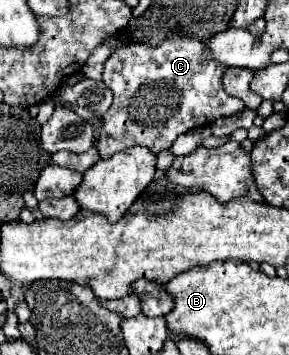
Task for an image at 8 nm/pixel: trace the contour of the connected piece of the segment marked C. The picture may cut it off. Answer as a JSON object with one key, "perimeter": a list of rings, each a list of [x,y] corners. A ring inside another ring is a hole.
{"perimeter":[[[168,34],[168,38],[160,46],[142,46],[142,44],[128,44],[126,48],[116,50],[104,64],[104,82],[114,90],[114,104],[102,118],[102,128],[98,140],[94,142],[100,158],[110,158],[112,154],[126,150],[130,146],[146,146],[154,154],[164,148],[170,148],[178,134],[184,134],[198,126],[210,126],[216,118],[228,118],[242,112],[246,106],[242,100],[228,96],[222,88],[222,74],[224,66],[210,58],[206,46],[184,34]]]}

